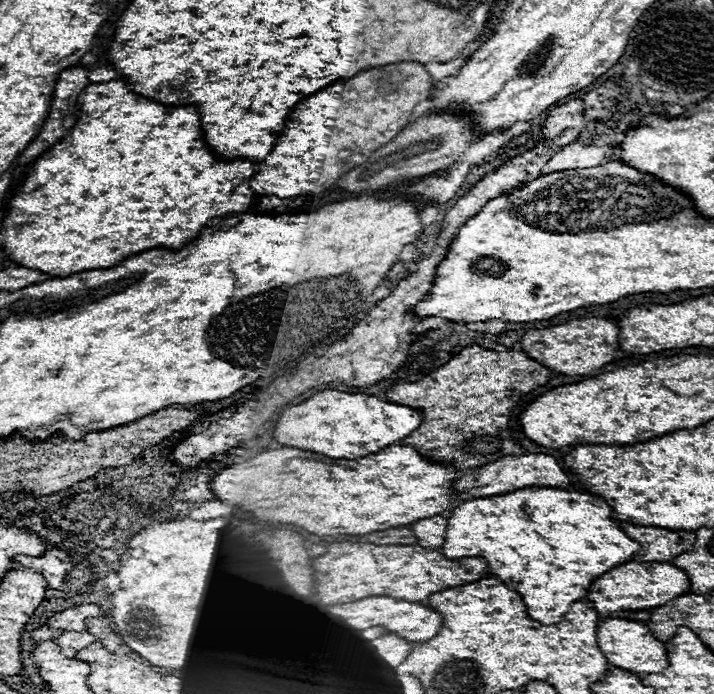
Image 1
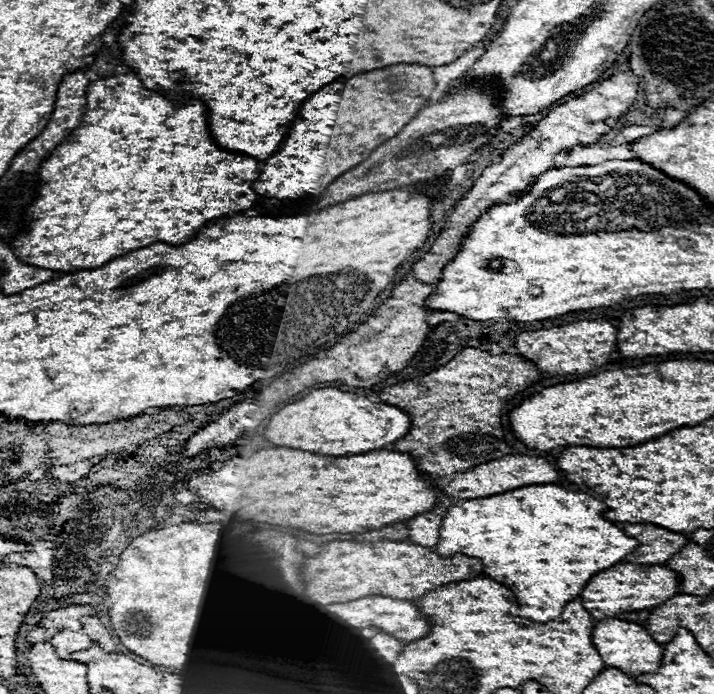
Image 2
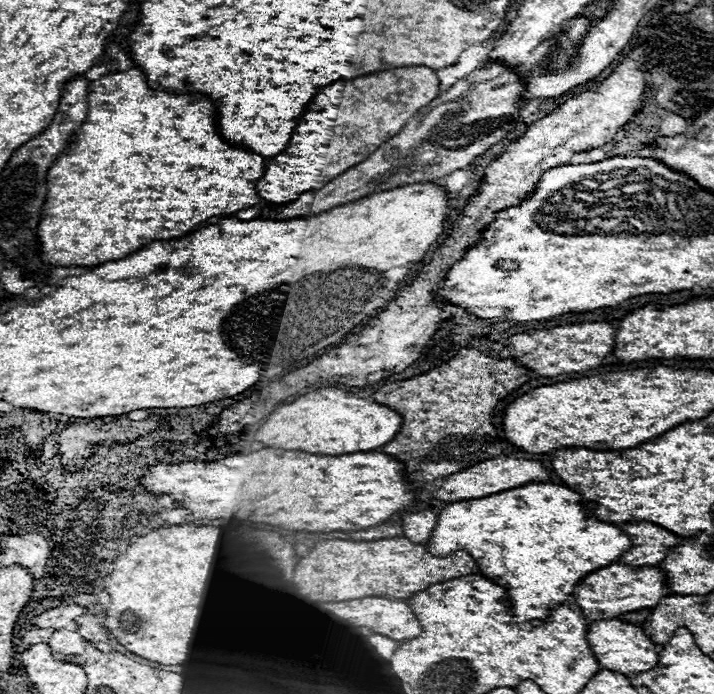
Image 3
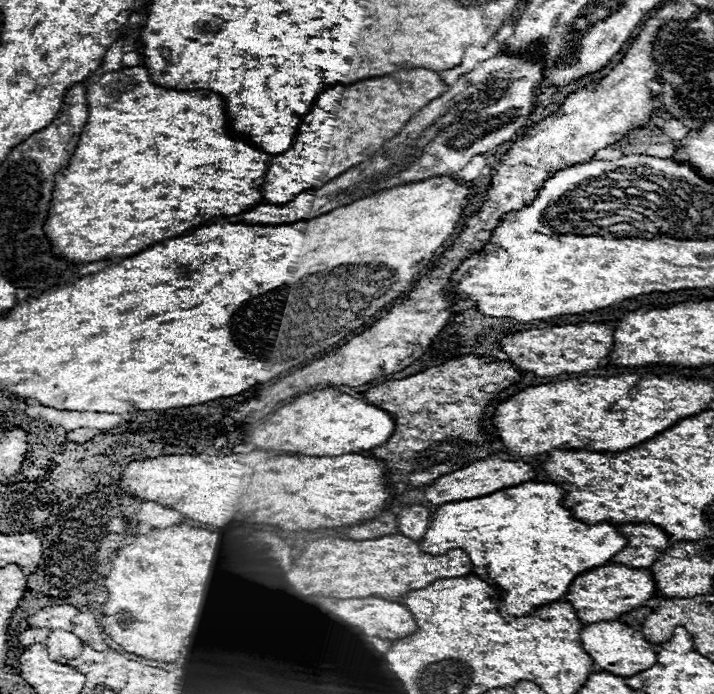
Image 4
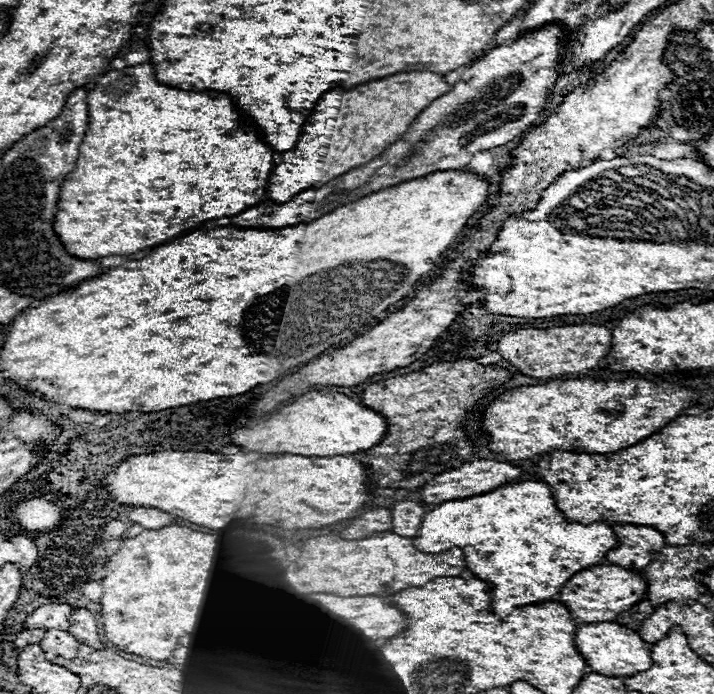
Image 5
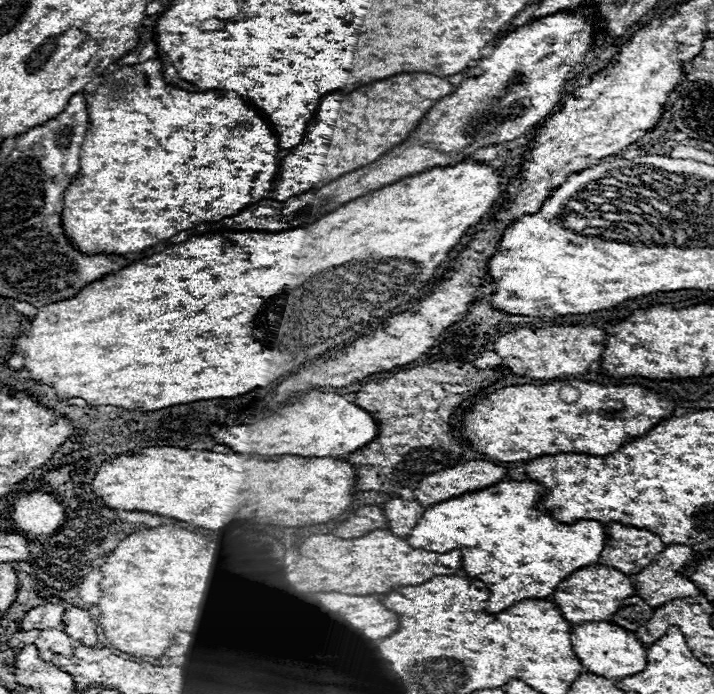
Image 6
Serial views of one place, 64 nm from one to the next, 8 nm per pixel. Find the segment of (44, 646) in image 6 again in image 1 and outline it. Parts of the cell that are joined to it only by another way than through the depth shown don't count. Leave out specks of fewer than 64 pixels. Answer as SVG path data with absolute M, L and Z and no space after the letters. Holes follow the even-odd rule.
M64 632L62 636L56 638L56 644L60 646L62 654L66 656L76 656L82 648L86 648L90 642L96 642L96 638L88 632Z

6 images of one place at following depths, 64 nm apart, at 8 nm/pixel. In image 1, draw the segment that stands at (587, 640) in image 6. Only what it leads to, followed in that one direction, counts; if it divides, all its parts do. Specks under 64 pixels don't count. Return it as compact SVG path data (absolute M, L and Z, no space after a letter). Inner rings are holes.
M606 618L598 626L596 634L598 648L608 658L608 662L616 668L626 668L634 674L658 674L664 668L668 668L668 656L666 656L666 644L654 638L654 634L648 630L646 624L634 622L634 620L620 620L620 618Z

